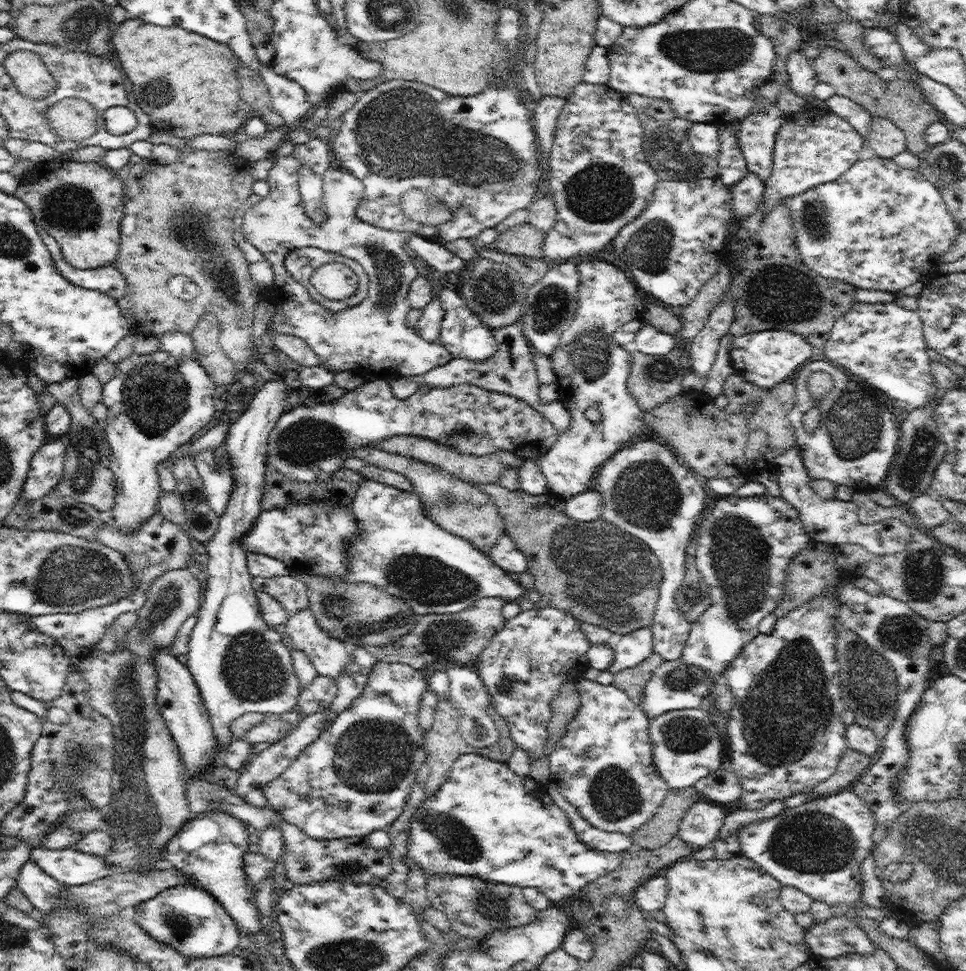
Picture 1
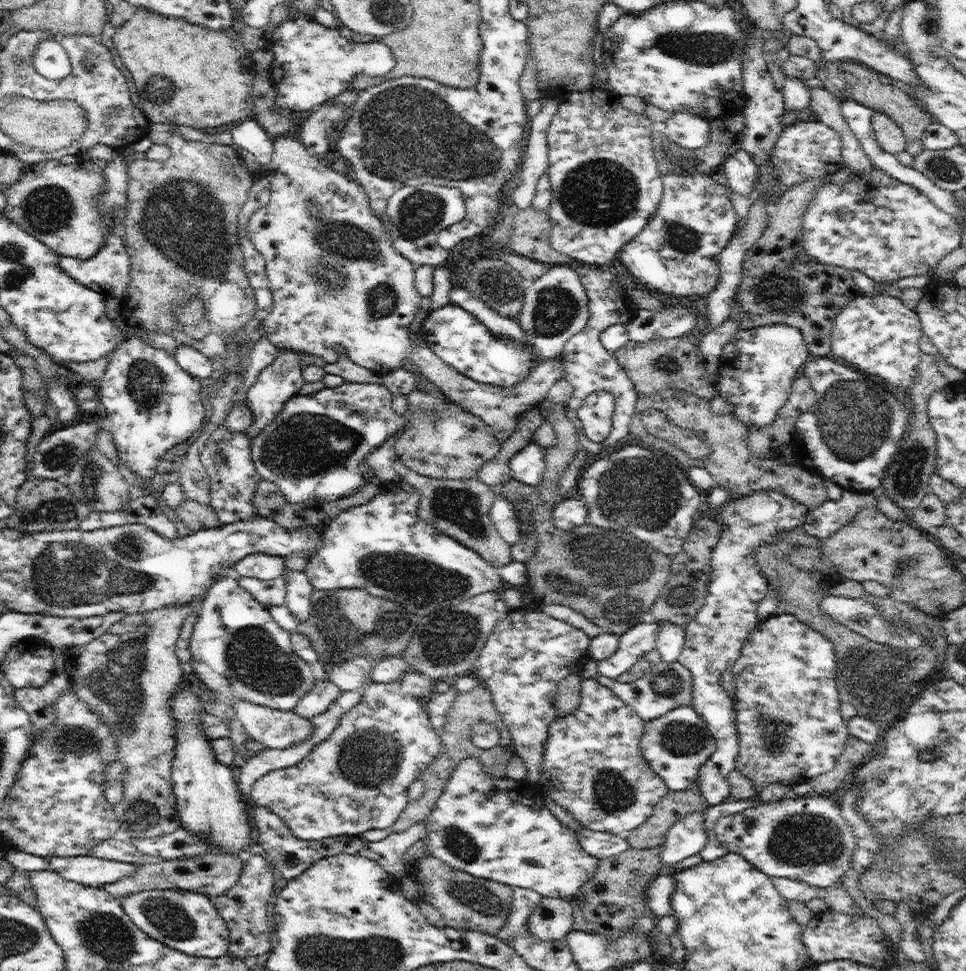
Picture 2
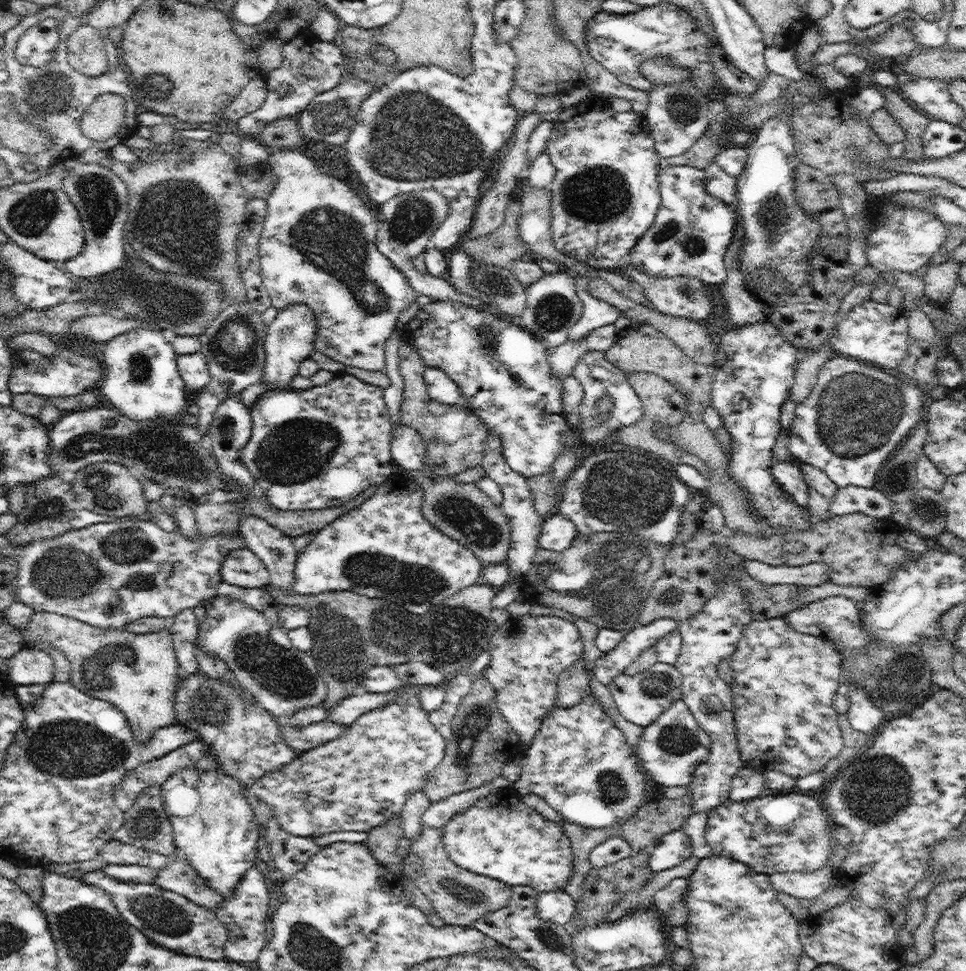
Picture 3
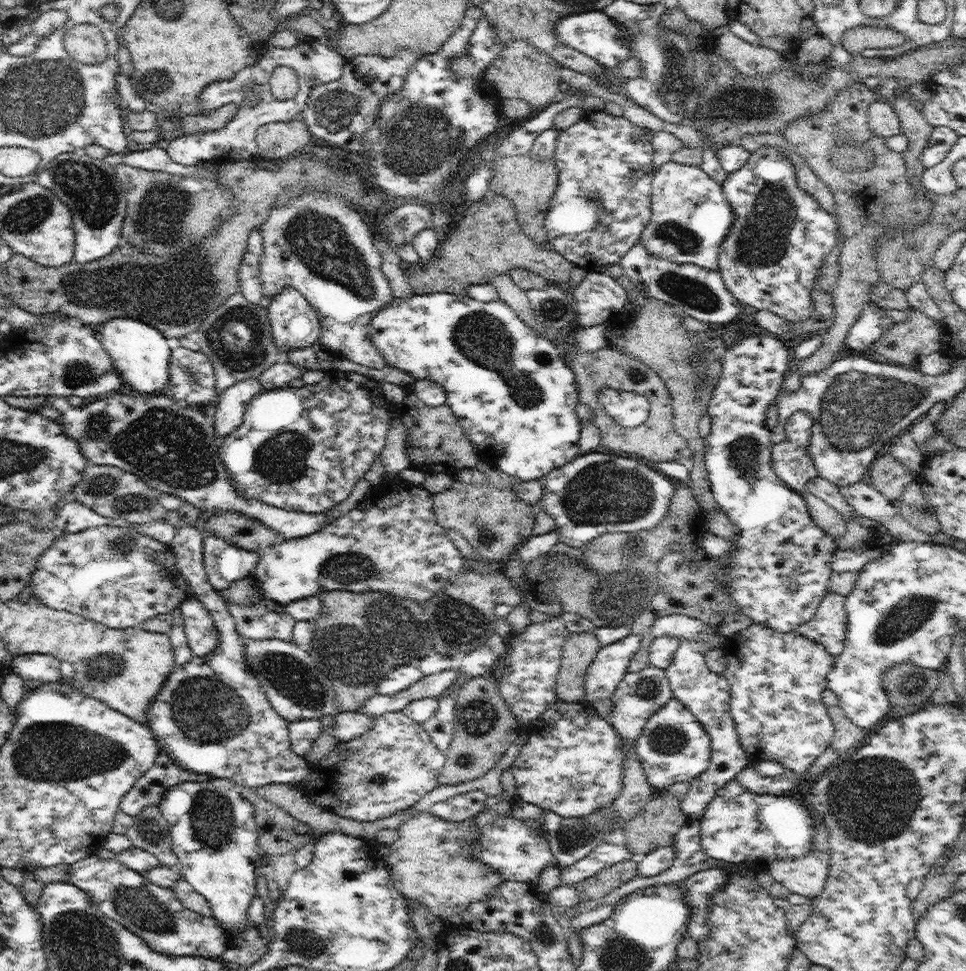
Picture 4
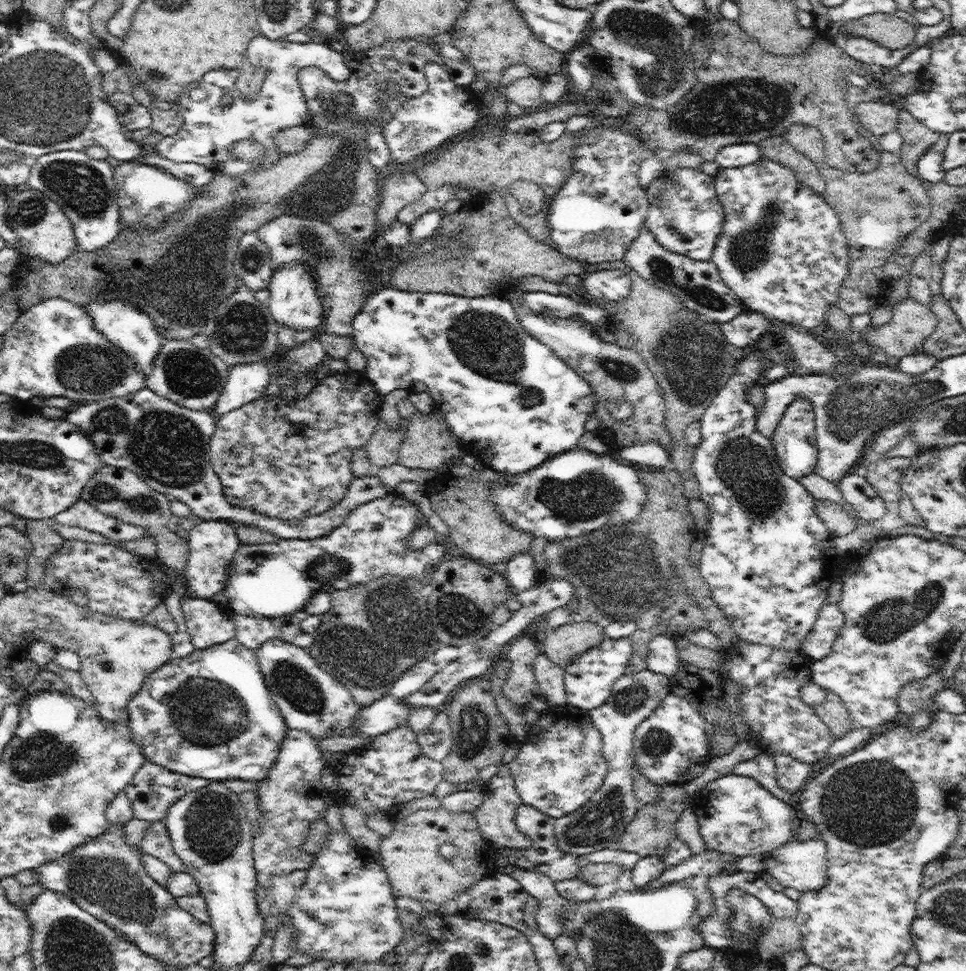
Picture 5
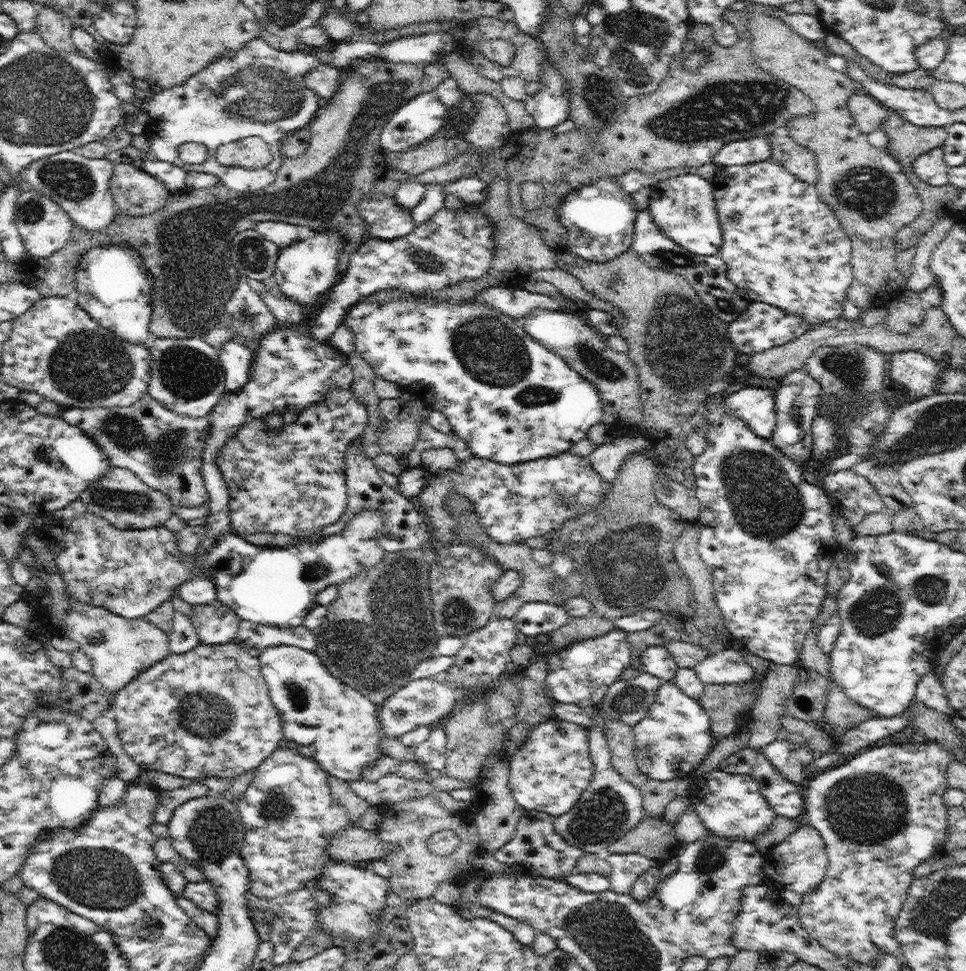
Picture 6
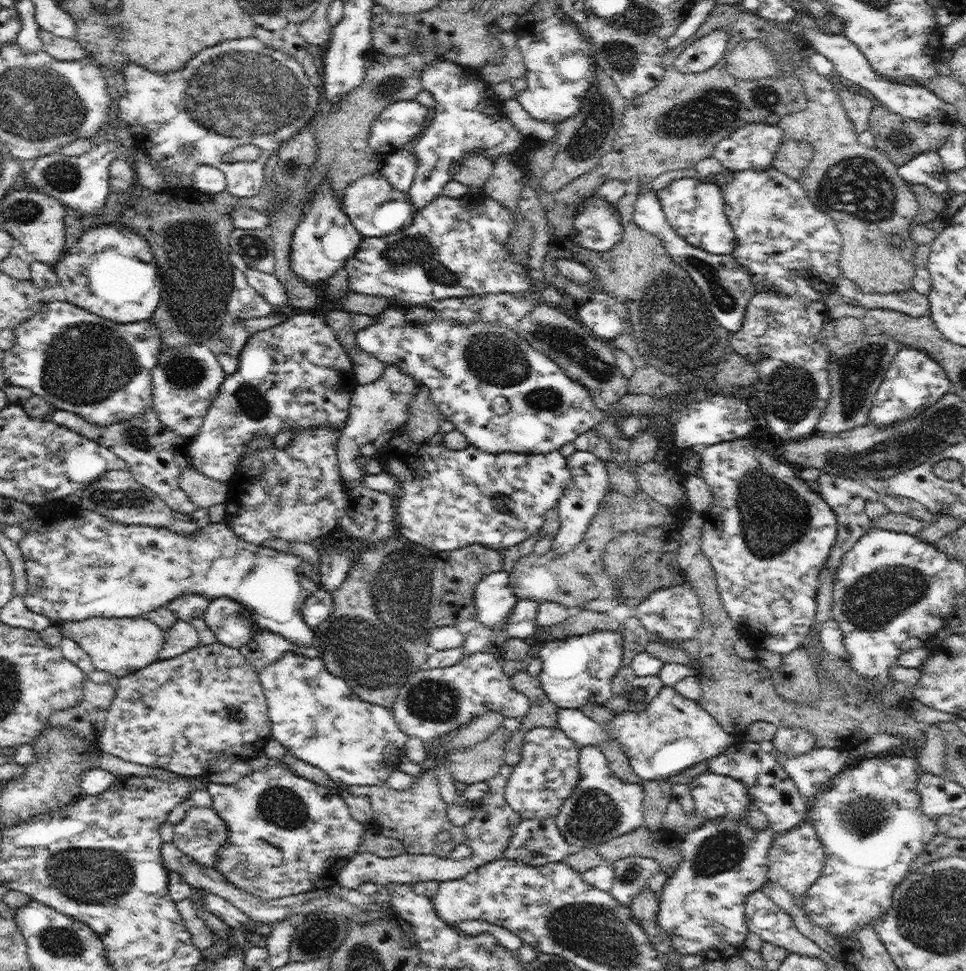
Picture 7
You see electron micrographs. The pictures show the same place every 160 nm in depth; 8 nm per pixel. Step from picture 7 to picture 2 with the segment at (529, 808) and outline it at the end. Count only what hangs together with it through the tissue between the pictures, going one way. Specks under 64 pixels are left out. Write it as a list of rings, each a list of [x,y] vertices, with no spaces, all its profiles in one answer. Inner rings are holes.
[[[586,678],[582,682],[581,702],[576,708],[576,711],[566,717],[557,717],[554,722],[550,723],[548,727],[548,738],[545,744],[543,765],[539,784],[549,788],[548,794],[550,798],[554,799],[561,807],[564,807],[572,816],[578,821],[582,827],[591,828],[597,831],[608,831],[614,834],[625,835],[628,831],[638,828],[644,821],[648,820],[655,809],[655,806],[662,800],[662,797],[669,791],[664,780],[652,770],[648,761],[644,758],[640,748],[640,741],[645,733],[645,722],[628,706],[624,704],[623,700],[615,693],[602,686],[600,682]]]

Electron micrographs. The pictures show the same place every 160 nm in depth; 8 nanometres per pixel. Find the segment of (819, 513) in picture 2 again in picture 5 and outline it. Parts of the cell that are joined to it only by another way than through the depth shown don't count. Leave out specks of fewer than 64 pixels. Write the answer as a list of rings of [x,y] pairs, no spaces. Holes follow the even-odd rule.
[[[854,470],[847,474],[842,480],[836,482],[842,496],[855,510],[857,518],[862,521],[878,520],[886,514],[885,500],[872,488],[872,485],[865,479],[861,470]]]

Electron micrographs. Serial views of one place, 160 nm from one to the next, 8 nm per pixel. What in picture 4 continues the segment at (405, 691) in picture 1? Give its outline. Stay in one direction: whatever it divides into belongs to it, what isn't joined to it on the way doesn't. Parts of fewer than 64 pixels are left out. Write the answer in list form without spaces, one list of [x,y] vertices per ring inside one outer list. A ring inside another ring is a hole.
[[[401,711],[386,712],[386,714],[374,718],[374,724],[372,724],[372,728],[370,728],[366,734],[349,740],[348,742],[339,741],[336,748],[330,751],[317,765],[311,764],[312,776],[310,776],[310,780],[308,780],[306,784],[294,784],[293,788],[302,792],[304,797],[308,797],[316,806],[323,808],[325,811],[330,811],[344,818],[353,818],[354,820],[360,820],[362,822],[374,822],[380,818],[388,818],[401,810],[411,808],[411,806],[420,801],[423,796],[426,796],[428,792],[432,792],[434,788],[437,788],[440,769],[445,763],[445,755],[446,753],[441,751],[434,744],[432,737],[428,734],[428,731],[424,730],[422,724],[407,718]]]

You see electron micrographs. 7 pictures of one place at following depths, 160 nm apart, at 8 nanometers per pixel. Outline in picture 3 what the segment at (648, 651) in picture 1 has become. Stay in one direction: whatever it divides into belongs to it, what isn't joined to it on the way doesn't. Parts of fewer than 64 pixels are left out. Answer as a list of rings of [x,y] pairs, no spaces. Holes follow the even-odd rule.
[[[658,618],[647,625],[636,625],[629,633],[625,633],[614,650],[603,653],[602,657],[598,658],[594,663],[592,676],[600,684],[610,686],[612,680],[623,674],[646,648],[655,646],[659,638],[677,628],[678,622],[671,618]]]

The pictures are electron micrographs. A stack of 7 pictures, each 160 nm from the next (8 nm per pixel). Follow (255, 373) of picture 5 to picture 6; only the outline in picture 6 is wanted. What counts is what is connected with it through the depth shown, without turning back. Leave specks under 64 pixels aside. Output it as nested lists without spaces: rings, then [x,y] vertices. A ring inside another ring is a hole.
[[[231,339],[223,344],[219,359],[225,372],[227,392],[242,388],[251,378],[254,355],[253,347],[240,344],[237,340]]]

